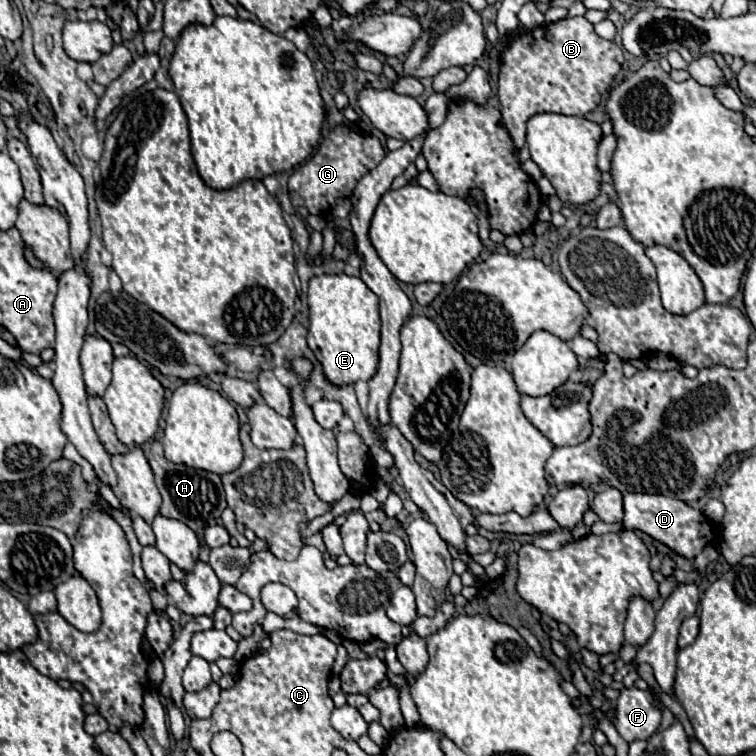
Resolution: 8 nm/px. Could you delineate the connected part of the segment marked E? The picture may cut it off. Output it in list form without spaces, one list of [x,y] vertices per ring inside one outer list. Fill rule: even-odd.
[[[321,274],[309,280],[309,334],[307,344],[323,366],[325,378],[341,388],[357,380],[371,380],[379,366],[379,300],[361,278]]]

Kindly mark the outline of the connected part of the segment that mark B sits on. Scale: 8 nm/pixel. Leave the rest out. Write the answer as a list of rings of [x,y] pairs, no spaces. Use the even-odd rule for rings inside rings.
[[[583,16],[565,18],[553,24],[543,24],[537,30],[523,34],[521,38],[517,38],[513,44],[505,48],[501,58],[503,60],[501,60],[497,96],[501,102],[503,126],[511,134],[515,148],[521,148],[525,144],[527,120],[535,114],[555,112],[555,114],[565,114],[565,116],[585,116],[587,112],[595,110],[603,94],[611,88],[613,78],[617,76],[623,64],[621,48],[615,42],[597,36],[593,32],[591,22],[587,22]]]

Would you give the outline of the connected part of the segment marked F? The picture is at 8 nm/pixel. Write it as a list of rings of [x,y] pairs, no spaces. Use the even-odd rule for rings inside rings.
[[[623,688],[617,708],[617,732],[625,742],[647,740],[661,724],[661,708],[649,690]]]

